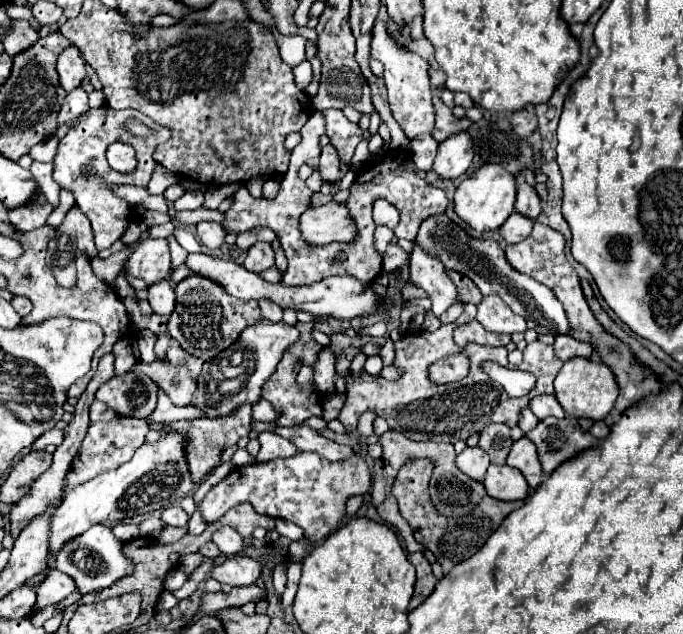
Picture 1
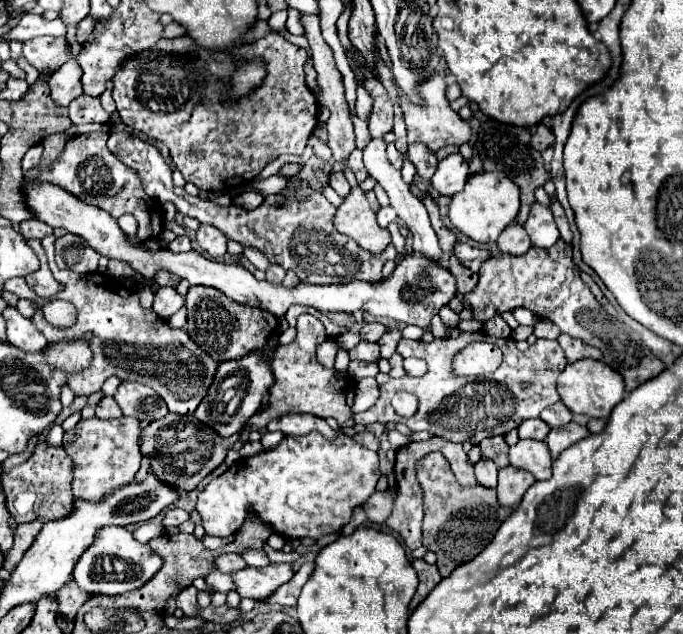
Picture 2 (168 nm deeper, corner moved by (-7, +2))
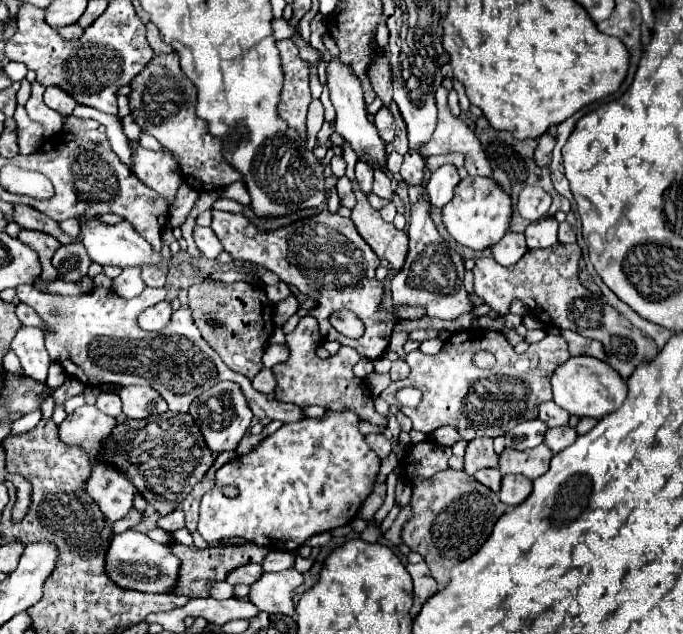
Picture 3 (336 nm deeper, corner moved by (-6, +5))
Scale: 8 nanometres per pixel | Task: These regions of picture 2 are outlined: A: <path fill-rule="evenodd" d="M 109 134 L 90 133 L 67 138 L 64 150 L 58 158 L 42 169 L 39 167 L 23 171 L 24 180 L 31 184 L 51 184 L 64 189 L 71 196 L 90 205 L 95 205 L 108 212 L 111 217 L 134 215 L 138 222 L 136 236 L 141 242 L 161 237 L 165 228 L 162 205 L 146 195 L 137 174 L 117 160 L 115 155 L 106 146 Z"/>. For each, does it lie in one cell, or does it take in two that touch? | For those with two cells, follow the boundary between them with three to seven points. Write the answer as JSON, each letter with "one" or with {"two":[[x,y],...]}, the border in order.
{"A":"one"}

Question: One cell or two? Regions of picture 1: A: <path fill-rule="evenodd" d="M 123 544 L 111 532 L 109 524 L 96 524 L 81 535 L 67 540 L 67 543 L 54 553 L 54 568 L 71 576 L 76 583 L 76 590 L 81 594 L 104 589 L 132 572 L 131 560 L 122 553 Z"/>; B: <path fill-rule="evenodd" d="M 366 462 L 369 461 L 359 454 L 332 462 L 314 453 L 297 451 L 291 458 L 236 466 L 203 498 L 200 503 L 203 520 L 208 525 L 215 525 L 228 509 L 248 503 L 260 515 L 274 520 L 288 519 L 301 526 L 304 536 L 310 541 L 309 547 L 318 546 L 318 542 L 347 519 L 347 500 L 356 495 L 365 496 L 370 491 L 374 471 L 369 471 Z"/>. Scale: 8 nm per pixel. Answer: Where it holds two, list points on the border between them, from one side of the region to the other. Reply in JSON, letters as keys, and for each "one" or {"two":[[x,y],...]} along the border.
{"A":"one","B":"one"}

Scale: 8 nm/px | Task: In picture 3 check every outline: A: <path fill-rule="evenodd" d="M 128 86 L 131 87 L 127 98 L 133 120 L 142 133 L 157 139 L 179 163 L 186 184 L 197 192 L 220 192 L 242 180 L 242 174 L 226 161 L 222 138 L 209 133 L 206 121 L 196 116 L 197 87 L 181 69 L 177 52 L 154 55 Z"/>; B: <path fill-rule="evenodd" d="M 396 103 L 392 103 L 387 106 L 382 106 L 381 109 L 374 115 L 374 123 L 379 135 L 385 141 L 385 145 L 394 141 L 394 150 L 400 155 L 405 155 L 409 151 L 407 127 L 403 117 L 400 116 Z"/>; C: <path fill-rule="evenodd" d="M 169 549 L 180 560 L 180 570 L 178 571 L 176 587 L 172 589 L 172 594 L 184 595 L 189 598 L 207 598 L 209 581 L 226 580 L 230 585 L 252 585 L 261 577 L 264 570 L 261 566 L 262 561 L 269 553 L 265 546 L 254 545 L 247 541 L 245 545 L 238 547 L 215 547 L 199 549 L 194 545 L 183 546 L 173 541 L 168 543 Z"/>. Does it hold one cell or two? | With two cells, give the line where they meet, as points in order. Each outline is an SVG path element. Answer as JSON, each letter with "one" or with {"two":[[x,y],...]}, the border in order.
{"A":"one","B":{"two":[[389,107],[395,126],[394,140]]},"C":{"two":[[260,563],[248,562],[237,566],[225,577],[226,579]]}}

